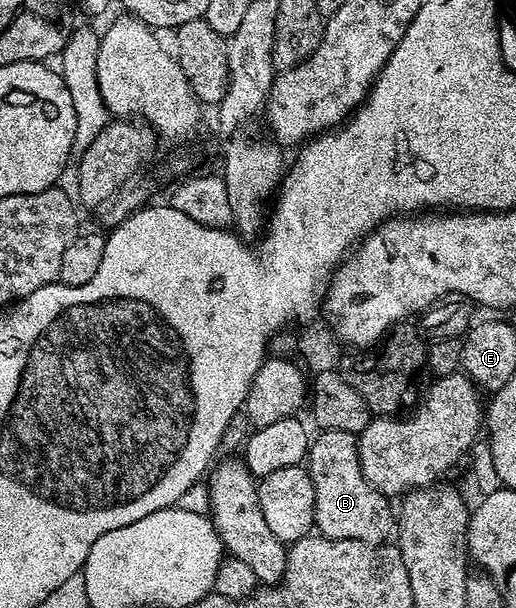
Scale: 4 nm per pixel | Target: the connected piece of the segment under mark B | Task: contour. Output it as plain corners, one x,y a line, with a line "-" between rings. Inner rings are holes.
340,431
318,432
319,436
312,438
305,460
305,466
315,490
315,522
318,534
326,539
352,539
366,543
382,543
388,538
387,534
393,531
393,507
390,507
388,496
381,494
369,481
365,481
365,473
361,473
359,464
359,441
353,433

